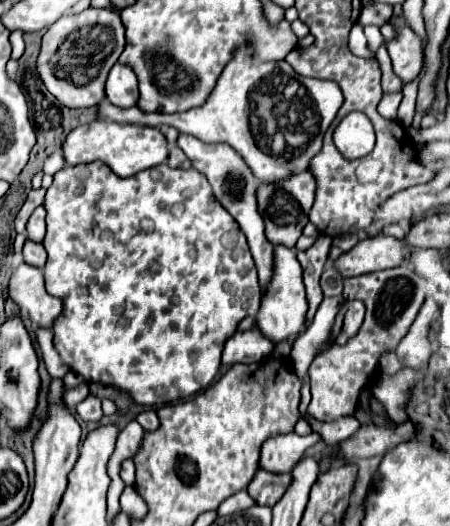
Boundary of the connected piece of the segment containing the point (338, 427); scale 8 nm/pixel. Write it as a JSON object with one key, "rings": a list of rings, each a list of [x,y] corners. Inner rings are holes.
{"rings":[[[309,417],[309,421],[311,421],[313,431],[321,433],[321,435],[323,435],[323,441],[325,441],[327,445],[335,445],[335,443],[339,443],[339,441],[351,437],[351,435],[359,429],[359,421],[357,421],[355,417],[341,417],[341,419],[337,419],[337,421],[327,423],[327,425],[323,425],[323,423],[319,423],[319,421],[313,421],[311,417]]]}

